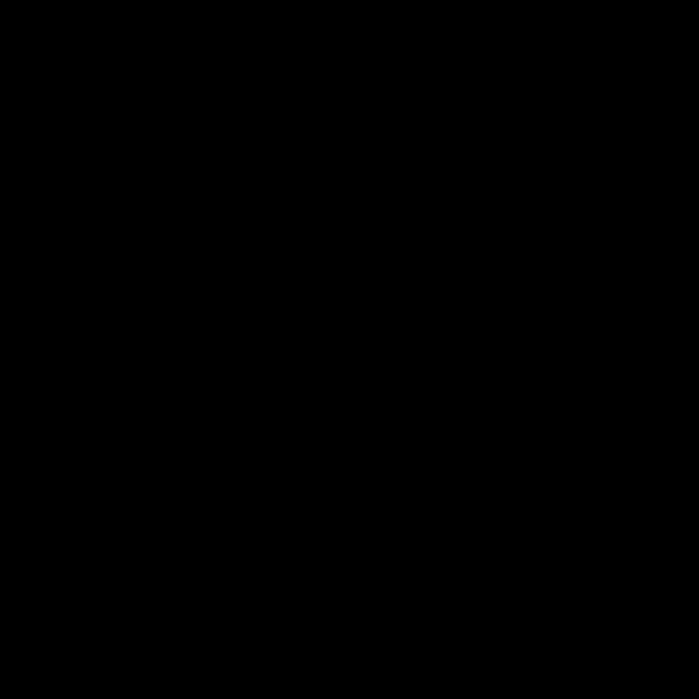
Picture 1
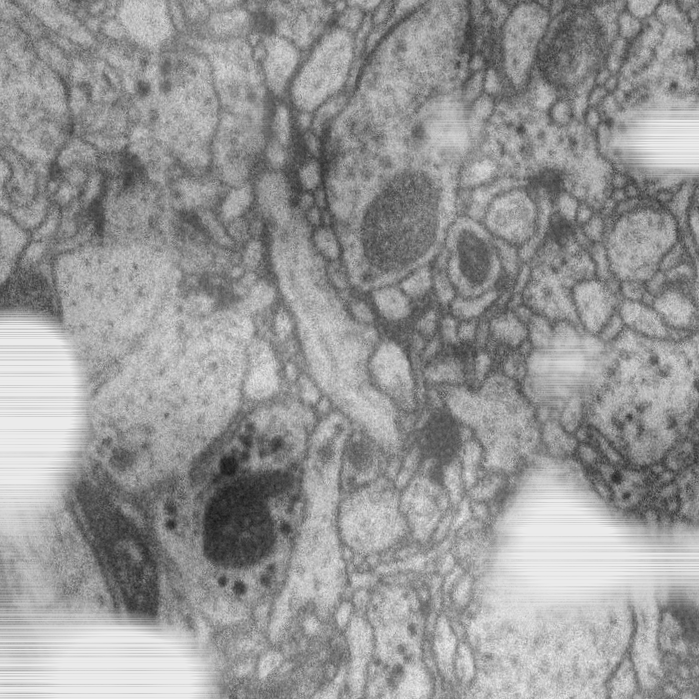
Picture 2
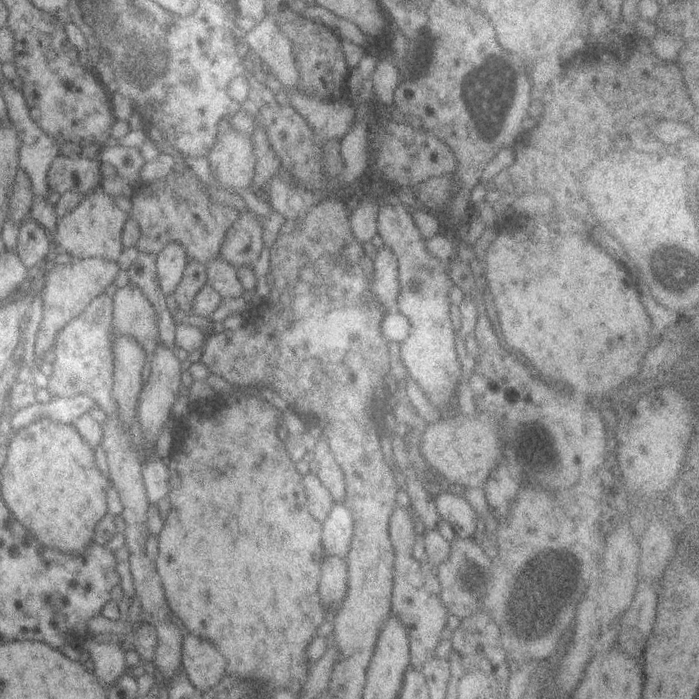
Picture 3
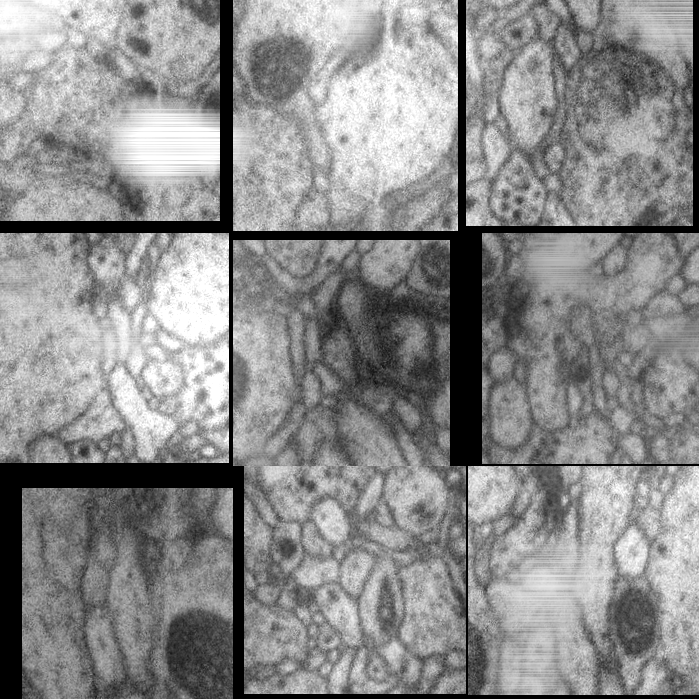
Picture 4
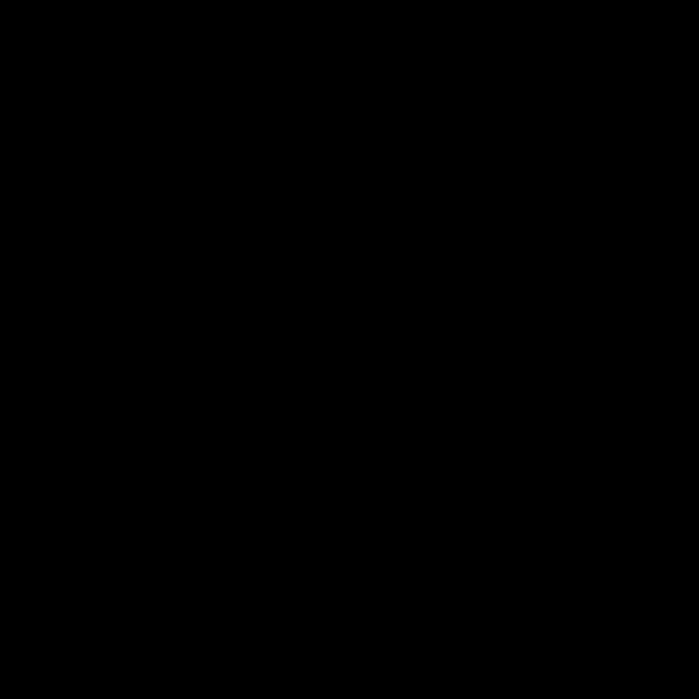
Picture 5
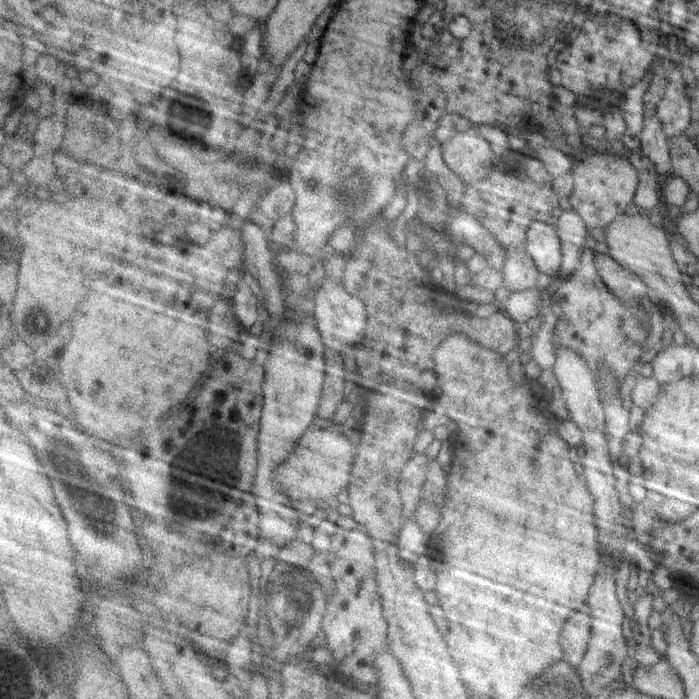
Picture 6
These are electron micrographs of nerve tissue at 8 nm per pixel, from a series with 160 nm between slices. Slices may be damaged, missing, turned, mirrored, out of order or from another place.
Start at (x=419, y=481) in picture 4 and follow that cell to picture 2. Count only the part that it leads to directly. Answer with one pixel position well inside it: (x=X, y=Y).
(x=639, y=240)

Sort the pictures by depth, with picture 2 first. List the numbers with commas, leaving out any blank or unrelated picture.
2, 6, 3, 4

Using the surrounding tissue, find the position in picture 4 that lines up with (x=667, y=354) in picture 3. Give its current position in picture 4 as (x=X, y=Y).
(x=287, y=169)

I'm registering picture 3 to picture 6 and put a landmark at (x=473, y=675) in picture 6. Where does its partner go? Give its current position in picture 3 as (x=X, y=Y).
(x=304, y=696)

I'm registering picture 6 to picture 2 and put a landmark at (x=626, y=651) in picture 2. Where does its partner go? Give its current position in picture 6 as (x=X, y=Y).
(x=598, y=603)

